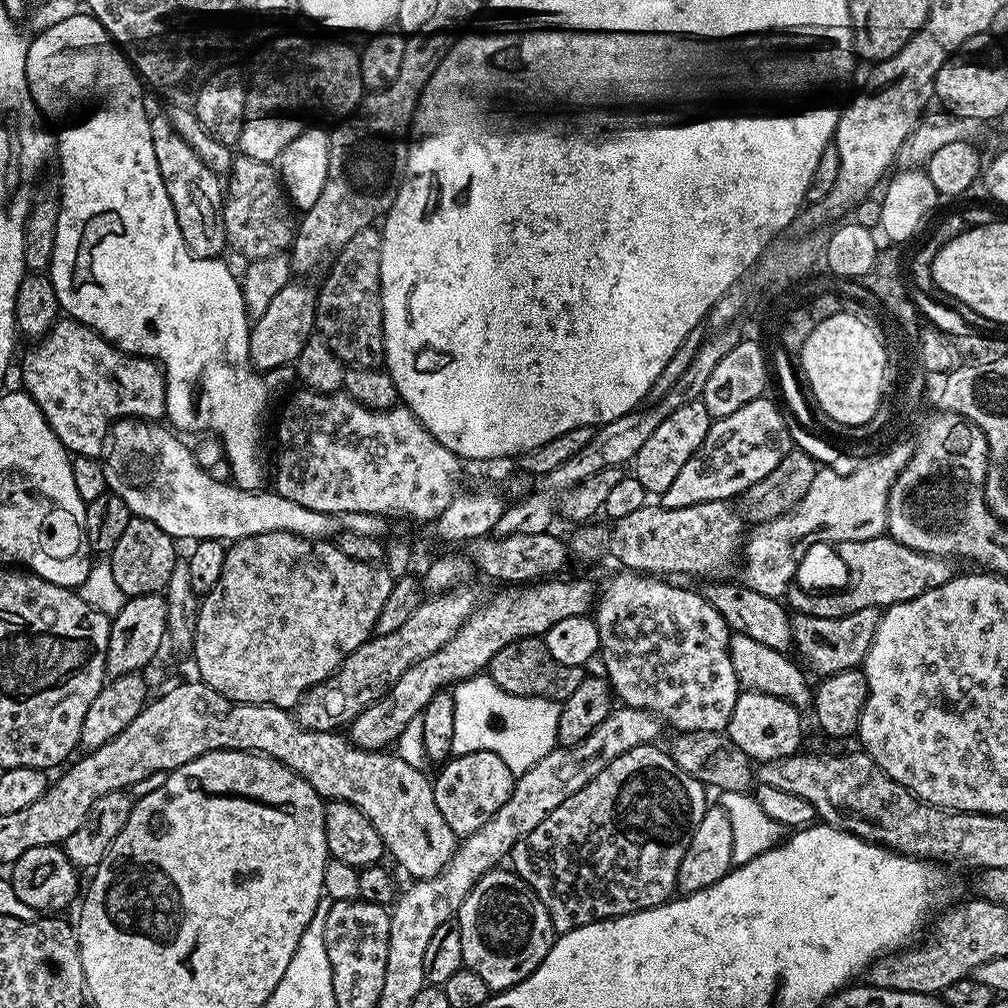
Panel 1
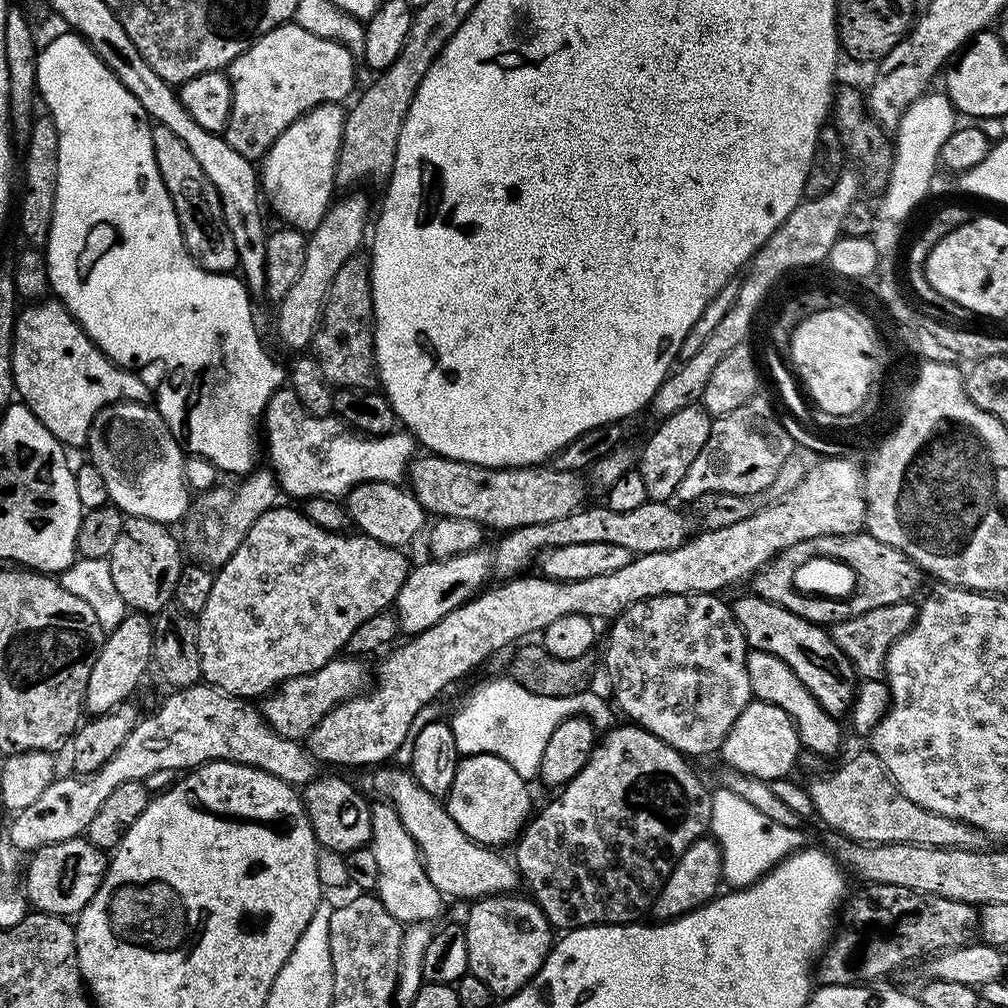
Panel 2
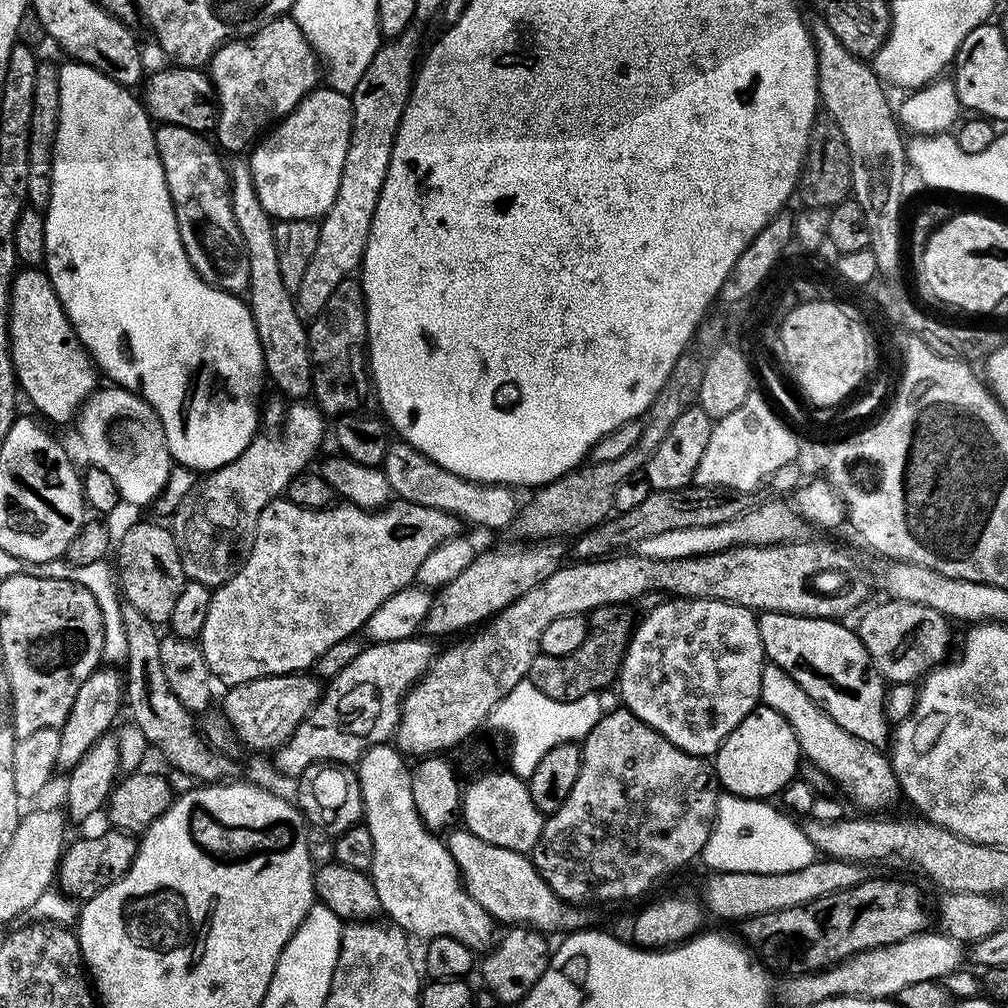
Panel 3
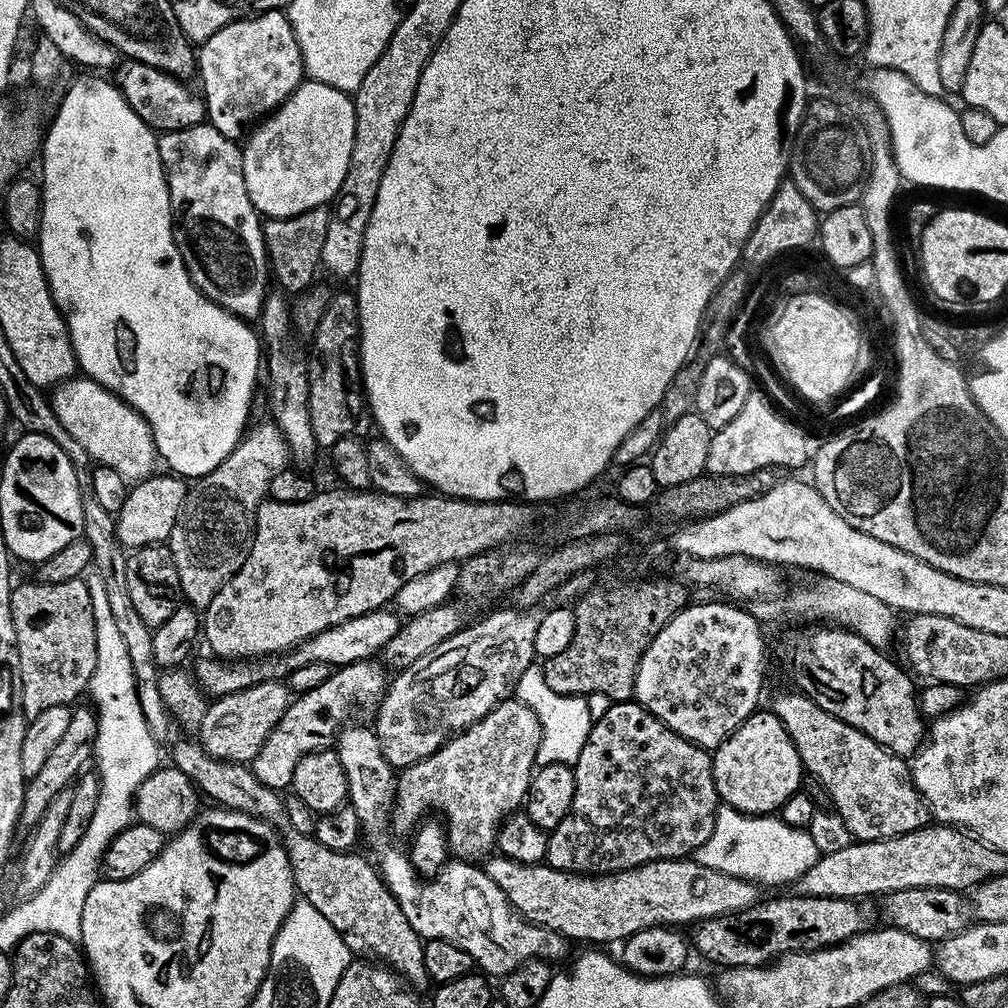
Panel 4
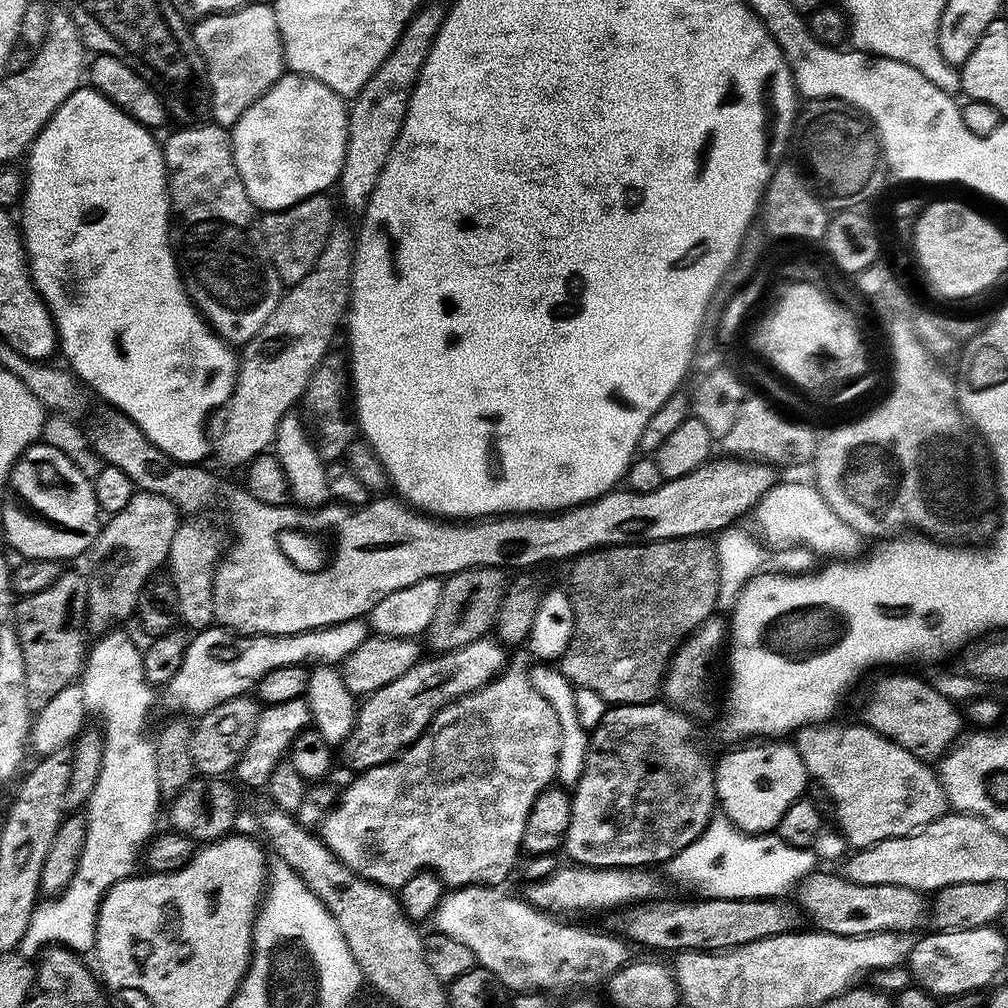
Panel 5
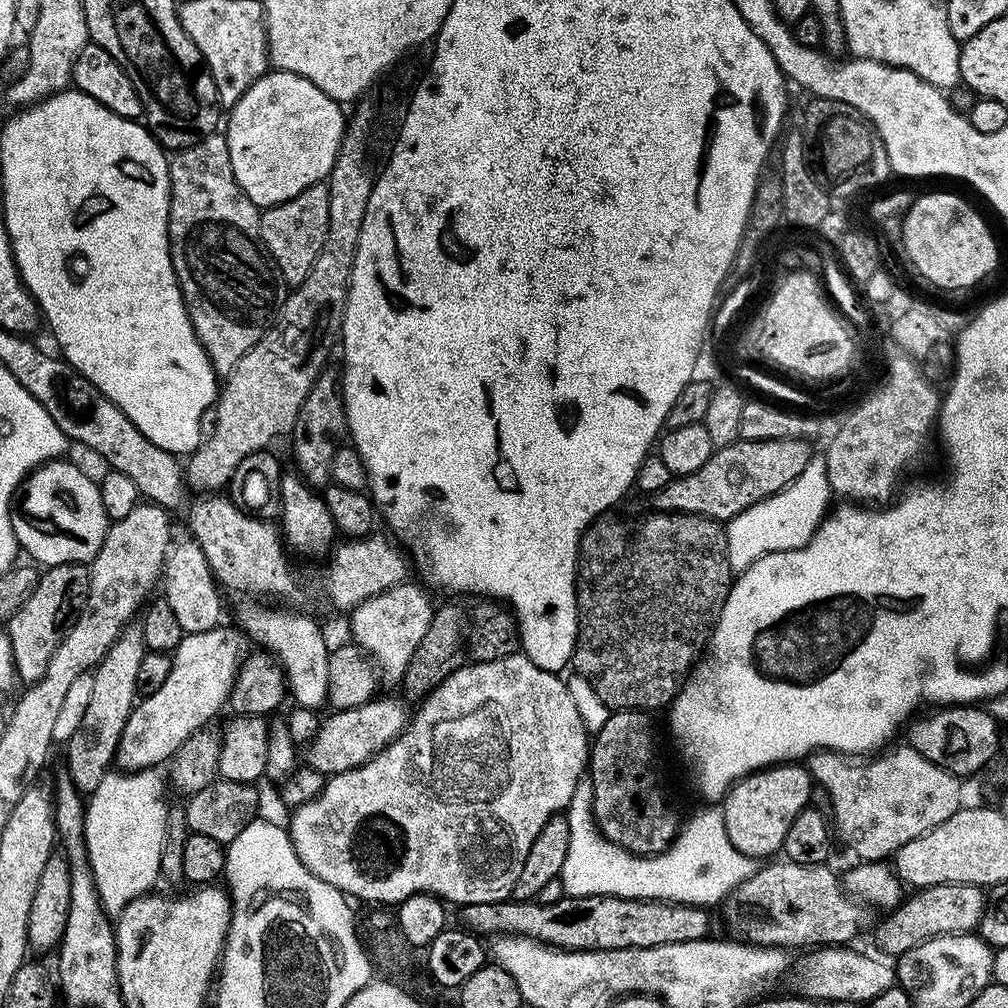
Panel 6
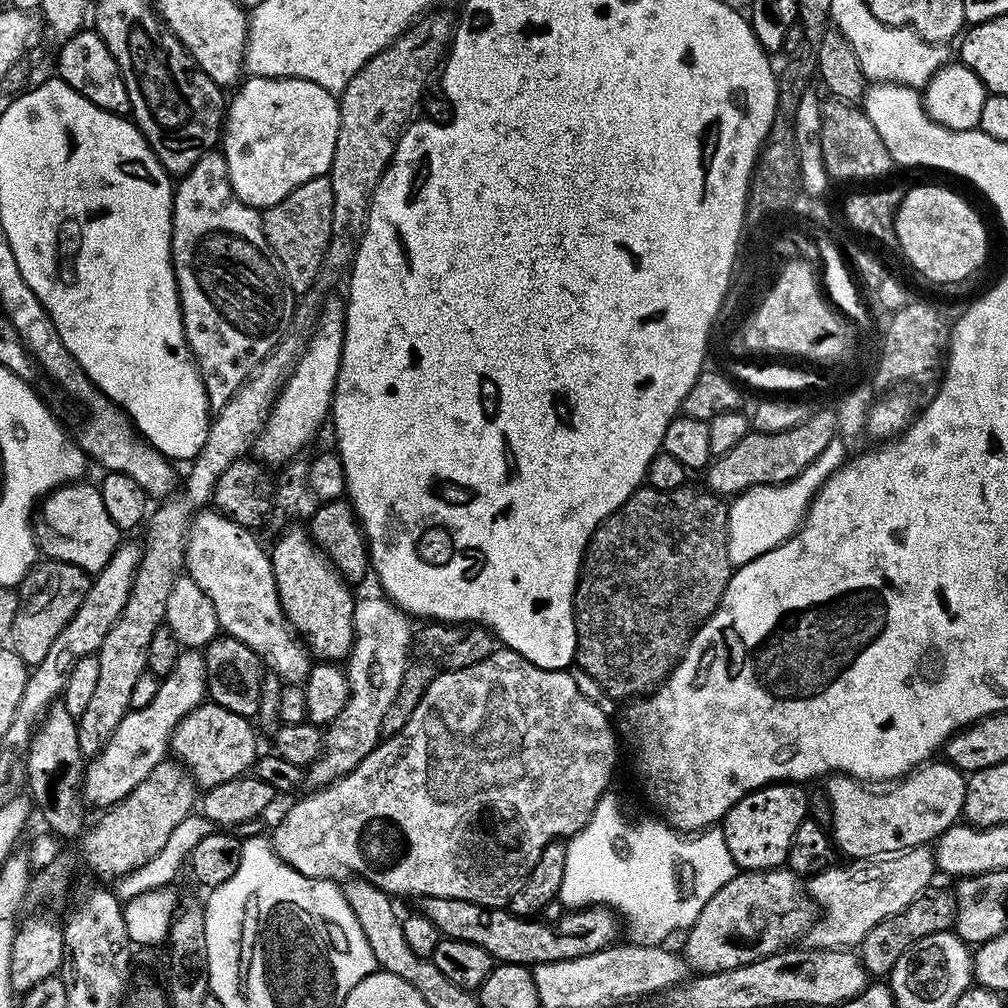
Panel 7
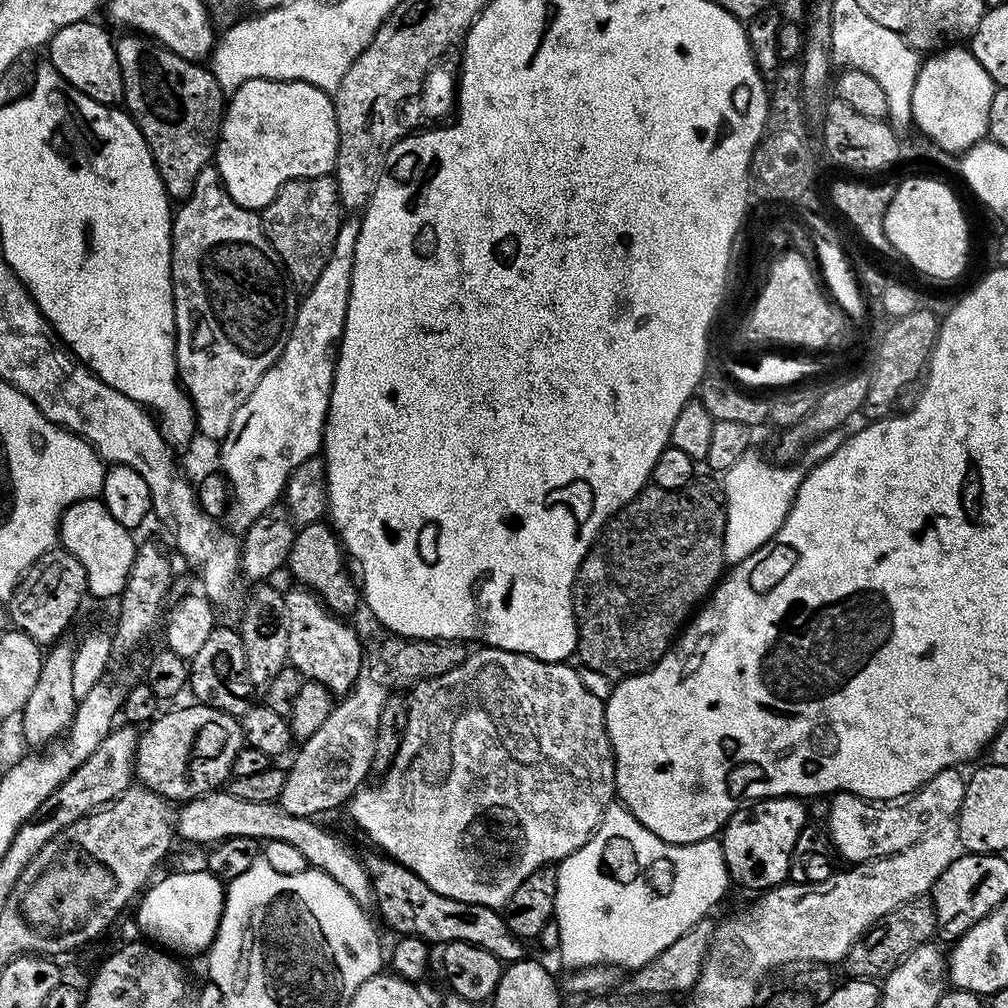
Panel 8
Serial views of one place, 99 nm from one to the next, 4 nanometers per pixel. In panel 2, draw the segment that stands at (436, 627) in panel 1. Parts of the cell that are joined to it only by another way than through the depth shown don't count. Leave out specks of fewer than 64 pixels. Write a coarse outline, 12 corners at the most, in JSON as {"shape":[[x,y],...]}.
{"shape":[[331,660],[265,695],[262,716],[289,740],[307,737],[357,695],[361,661]]}

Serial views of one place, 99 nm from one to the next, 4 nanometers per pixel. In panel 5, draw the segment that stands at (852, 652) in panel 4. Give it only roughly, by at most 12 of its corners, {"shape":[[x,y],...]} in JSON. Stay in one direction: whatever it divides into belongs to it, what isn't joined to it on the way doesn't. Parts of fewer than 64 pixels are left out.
{"shape":[[892,670],[864,692],[863,723],[925,762],[966,720],[923,676]]}

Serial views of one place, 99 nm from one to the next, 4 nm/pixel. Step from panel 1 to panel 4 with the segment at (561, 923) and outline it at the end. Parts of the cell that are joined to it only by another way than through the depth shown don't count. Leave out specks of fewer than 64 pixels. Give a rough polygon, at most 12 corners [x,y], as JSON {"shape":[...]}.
{"shape":[[612,702],[546,862],[606,876],[710,838],[712,752]]}

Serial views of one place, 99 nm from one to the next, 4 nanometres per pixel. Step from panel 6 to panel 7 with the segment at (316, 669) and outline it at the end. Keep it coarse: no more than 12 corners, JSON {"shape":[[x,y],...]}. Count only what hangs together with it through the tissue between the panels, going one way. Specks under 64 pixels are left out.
{"shape":[[192,517],[186,574],[221,629],[284,684],[313,657],[289,624],[257,533]]}

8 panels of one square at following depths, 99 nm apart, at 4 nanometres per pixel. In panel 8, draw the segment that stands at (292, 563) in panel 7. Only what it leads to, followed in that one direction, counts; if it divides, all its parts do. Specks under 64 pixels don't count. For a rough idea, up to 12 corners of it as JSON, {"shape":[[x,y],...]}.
{"shape":[[284,592],[288,663],[333,697],[365,671],[360,636],[315,592]]}

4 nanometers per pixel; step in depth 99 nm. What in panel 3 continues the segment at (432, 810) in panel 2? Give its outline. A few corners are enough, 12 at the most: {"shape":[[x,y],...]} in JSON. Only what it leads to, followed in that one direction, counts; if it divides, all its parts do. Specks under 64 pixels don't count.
{"shape":[[467,830],[446,843],[493,921],[545,934],[589,927],[525,853]]}

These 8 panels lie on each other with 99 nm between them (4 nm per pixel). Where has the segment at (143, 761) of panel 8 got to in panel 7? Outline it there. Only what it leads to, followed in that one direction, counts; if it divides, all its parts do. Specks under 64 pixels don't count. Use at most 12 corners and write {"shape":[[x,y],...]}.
{"shape":[[199,704],[172,731],[171,755],[201,789],[258,759],[249,717]]}

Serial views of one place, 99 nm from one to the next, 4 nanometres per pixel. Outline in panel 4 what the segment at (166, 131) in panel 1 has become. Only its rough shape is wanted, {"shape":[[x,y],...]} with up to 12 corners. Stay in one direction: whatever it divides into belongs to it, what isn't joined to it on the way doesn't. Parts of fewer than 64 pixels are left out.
{"shape":[[161,132],[172,236],[194,286],[259,317],[270,291],[241,145]]}

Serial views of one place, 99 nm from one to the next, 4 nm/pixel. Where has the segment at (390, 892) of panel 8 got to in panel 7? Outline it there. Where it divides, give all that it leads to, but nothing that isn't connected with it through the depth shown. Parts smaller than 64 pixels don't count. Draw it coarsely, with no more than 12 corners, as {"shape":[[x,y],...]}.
{"shape":[[425,896],[441,937],[501,964],[601,952],[622,924],[603,904],[552,925],[507,907]]}

